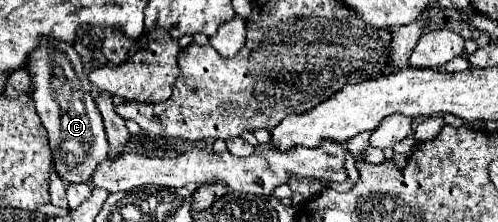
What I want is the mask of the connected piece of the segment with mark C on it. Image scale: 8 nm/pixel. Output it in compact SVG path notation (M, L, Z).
M41 42L41 46L33 54L29 54L29 66L25 66L25 68L31 76L31 88L33 88L31 96L33 96L37 114L49 134L49 146L51 146L53 162L55 162L59 176L71 184L87 182L91 178L95 166L107 158L109 144L105 138L101 114L91 96L91 82L83 70L81 56L67 42Z

